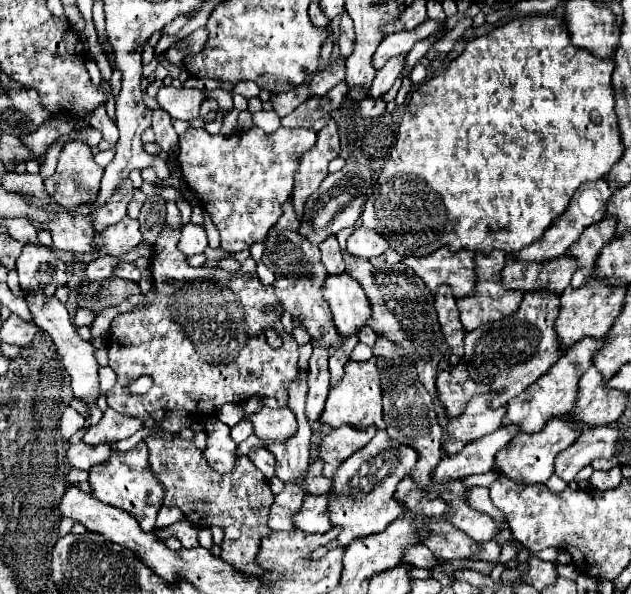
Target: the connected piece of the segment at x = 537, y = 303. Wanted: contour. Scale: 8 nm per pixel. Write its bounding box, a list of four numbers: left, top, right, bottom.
[465,289,563,407]

